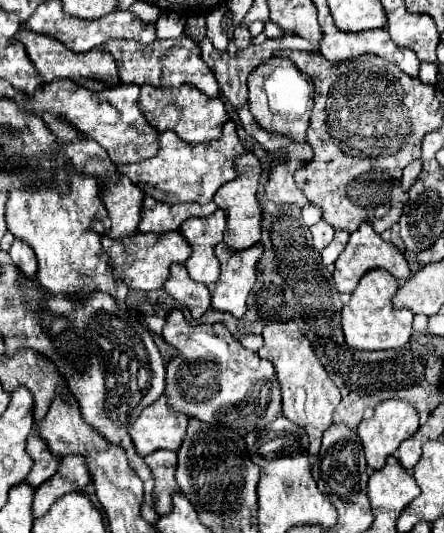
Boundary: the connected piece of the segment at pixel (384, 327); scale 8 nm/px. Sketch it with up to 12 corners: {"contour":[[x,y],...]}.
{"contour":[[368,271],[342,309],[348,347],[398,349],[412,311],[394,309],[398,281]]}

